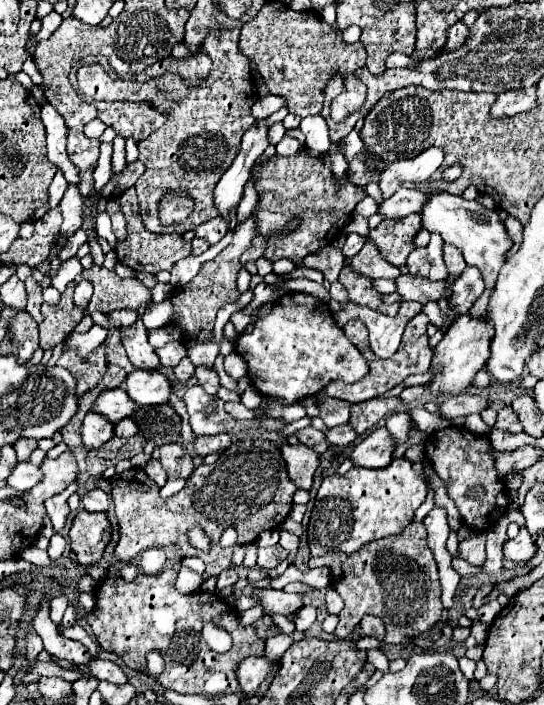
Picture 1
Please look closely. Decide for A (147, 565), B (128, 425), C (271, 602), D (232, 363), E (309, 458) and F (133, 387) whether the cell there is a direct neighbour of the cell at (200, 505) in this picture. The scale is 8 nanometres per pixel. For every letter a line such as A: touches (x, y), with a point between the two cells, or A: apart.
A: touches (152, 547)
B: apart
C: apart
D: apart
E: touches (286, 468)
F: apart

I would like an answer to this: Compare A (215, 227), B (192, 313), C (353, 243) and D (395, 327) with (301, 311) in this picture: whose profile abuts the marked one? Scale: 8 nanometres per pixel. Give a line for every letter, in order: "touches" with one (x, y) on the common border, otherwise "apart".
A: apart
B: apart
C: apart
D: touches (336, 322)

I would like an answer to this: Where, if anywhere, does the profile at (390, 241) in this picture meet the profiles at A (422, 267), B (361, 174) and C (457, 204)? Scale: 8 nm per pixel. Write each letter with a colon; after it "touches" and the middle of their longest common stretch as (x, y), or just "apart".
A: touches (408, 255)
B: apart
C: touches (421, 221)

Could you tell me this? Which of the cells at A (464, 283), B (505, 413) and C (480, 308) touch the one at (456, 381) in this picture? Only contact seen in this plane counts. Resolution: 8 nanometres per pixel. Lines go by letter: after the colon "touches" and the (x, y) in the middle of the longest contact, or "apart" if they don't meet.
A: touches (458, 316)
B: apart
C: touches (475, 317)

